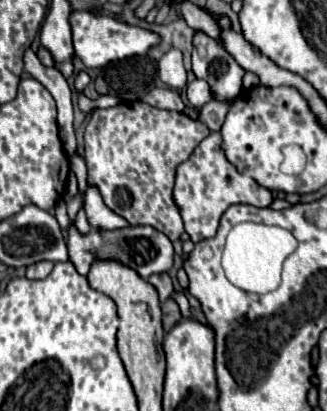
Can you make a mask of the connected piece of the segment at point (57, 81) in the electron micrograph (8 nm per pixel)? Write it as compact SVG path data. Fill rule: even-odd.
M31 49L25 51L25 71L29 71L43 87L47 87L47 91L57 101L59 137L63 141L65 153L73 157L77 151L77 141L75 141L75 131L73 131L73 103L71 103L69 83L61 77L61 73L57 73L57 69L45 67Z

